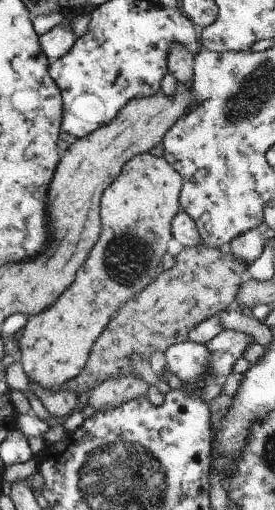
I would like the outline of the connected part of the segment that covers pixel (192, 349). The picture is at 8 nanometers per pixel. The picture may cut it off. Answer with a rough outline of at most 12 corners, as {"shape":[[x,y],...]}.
{"shape":[[190,340],[165,352],[169,370],[181,382],[206,376],[205,344]]}

